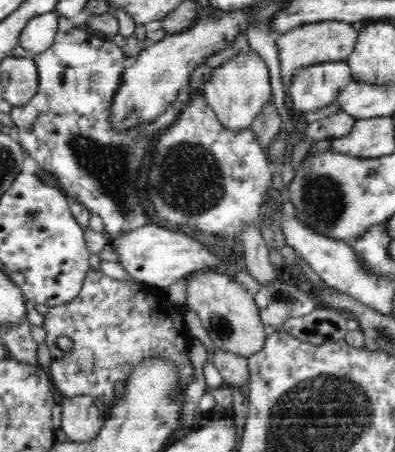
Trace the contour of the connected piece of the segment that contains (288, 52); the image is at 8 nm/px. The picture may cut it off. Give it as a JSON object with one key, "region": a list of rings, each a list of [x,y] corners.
{"region":[[[339,20],[312,22],[312,24],[304,24],[292,28],[286,34],[281,34],[276,40],[276,46],[278,47],[281,64],[280,76],[285,94],[288,95],[288,86],[292,82],[292,76],[296,74],[296,70],[313,63],[345,59],[354,50],[358,35],[359,31],[352,27],[352,23],[340,22]]]}

